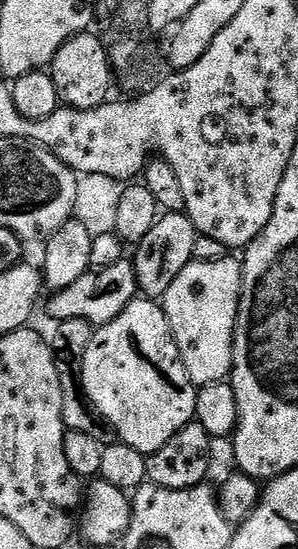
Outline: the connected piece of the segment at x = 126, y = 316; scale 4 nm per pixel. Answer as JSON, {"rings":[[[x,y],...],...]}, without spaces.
{"rings":[[[132,300],[126,310],[118,314],[118,318],[109,324],[99,325],[93,331],[90,346],[86,346],[86,354],[82,358],[78,379],[84,399],[116,431],[119,443],[138,450],[145,458],[154,454],[154,450],[162,450],[162,446],[166,446],[178,430],[196,419],[197,385],[186,374],[186,366],[172,337],[170,322],[163,307],[155,300]]]}

